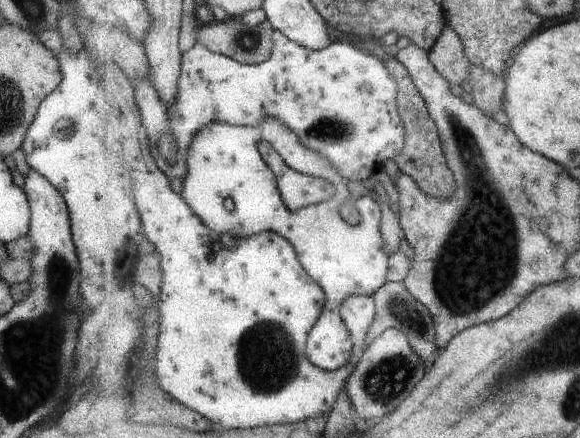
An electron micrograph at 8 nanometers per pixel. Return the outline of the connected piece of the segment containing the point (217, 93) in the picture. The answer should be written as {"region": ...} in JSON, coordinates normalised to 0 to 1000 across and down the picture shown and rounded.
{"region":[[[472,71],[471,98],[471,128],[447,148],[424,148],[393,126],[362,114],[350,100],[336,98],[316,121],[309,217],[300,240],[288,240],[279,228],[259,174],[228,189],[260,333],[267,338],[281,304],[303,297],[305,363],[300,379],[281,370],[264,342],[267,368],[288,393],[290,406],[300,406],[300,416],[316,416],[326,390],[322,361],[334,308],[369,276],[403,288],[445,288],[452,283],[455,265],[472,265],[517,313],[534,342],[562,354],[593,406],[610,416],[638,406],[645,388],[660,388],[659,379],[669,365],[679,370],[695,349],[702,311],[698,279],[684,249],[688,196],[684,178],[660,135],[591,96],[572,98],[553,116],[540,116],[500,91],[483,71]]]}

